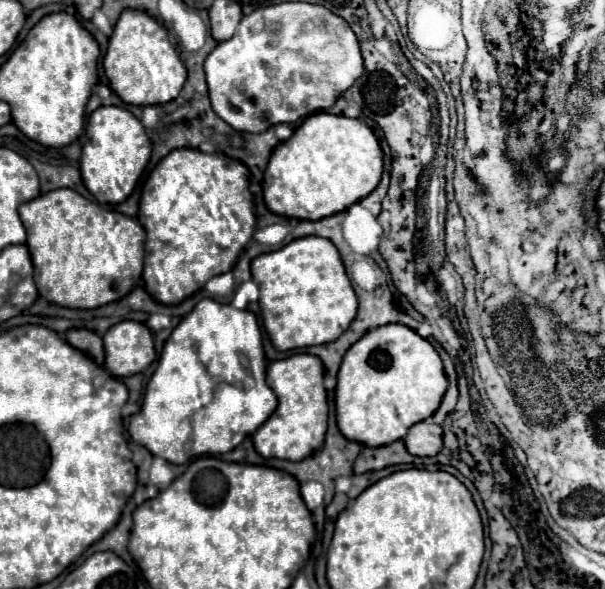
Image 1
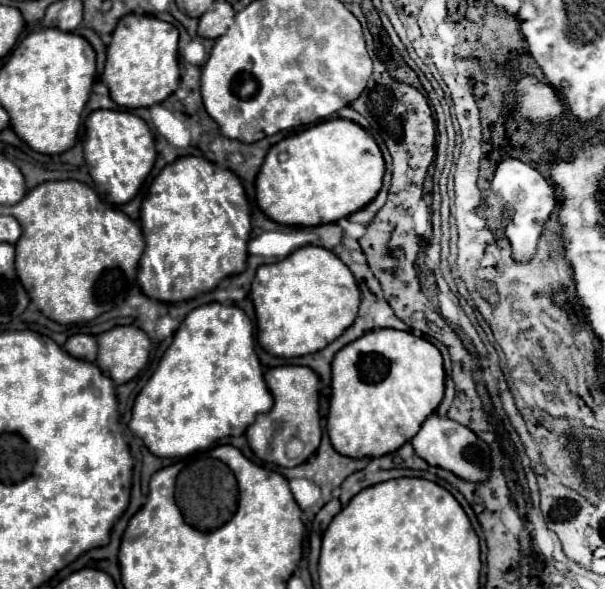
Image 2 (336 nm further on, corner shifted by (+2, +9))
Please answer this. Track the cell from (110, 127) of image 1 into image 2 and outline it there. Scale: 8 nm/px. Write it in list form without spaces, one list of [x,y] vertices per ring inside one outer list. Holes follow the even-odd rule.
[[[98,109],[90,113],[84,125],[88,135],[84,145],[84,159],[90,169],[90,177],[96,183],[100,199],[110,205],[128,203],[138,193],[140,185],[152,171],[156,159],[154,137],[148,125],[128,111],[108,111],[108,109]]]

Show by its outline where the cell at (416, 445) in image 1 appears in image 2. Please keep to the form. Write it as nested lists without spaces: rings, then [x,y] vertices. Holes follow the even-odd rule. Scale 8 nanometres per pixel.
[[[432,413],[424,421],[424,425],[416,433],[416,437],[412,439],[412,445],[414,445],[416,455],[422,457],[428,465],[450,471],[464,481],[480,483],[480,481],[488,481],[488,477],[490,477],[490,471],[492,471],[490,445],[486,441],[482,441],[480,437],[476,437],[476,433],[472,433],[472,429],[468,429],[448,417],[440,417],[440,415]]]

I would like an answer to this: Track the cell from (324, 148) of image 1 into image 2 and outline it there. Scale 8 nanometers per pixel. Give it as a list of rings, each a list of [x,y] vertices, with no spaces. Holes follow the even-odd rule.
[[[320,121],[276,143],[256,177],[256,201],[264,215],[288,227],[336,223],[366,207],[380,191],[384,159],[376,141],[354,121]]]

